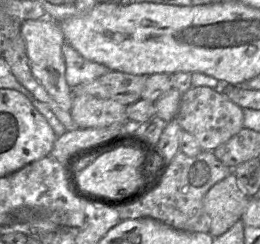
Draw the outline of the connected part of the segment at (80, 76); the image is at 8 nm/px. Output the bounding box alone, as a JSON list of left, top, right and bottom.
[62,43,111,88]

